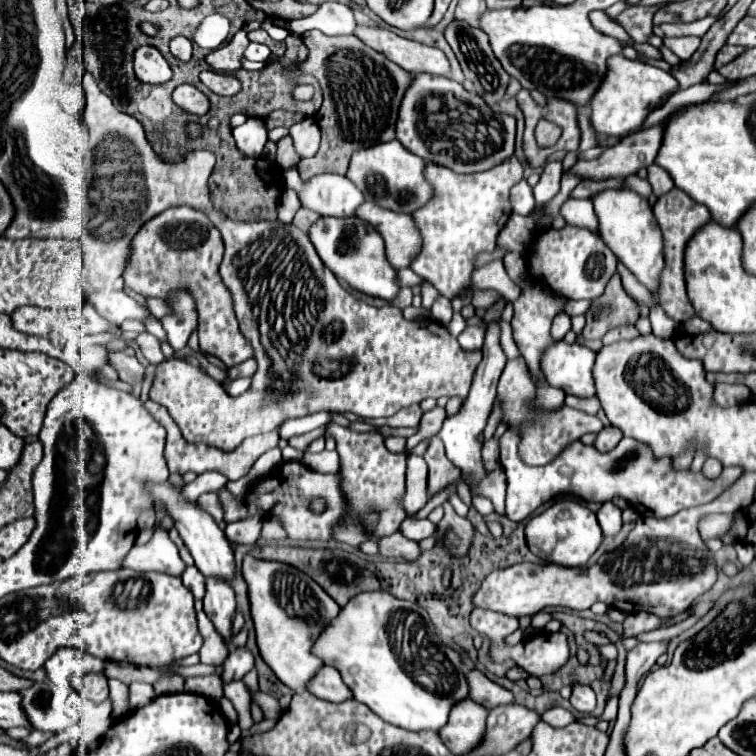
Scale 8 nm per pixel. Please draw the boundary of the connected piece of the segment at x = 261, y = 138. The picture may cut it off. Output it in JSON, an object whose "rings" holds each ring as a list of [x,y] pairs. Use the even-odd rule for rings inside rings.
{"rings":[[[250,117],[244,125],[234,129],[234,139],[243,155],[257,158],[268,141],[268,129],[261,118]]]}

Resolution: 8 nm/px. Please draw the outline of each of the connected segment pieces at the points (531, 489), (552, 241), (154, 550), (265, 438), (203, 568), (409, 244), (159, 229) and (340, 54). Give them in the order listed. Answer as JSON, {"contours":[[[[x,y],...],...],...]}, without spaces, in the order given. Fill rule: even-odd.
{"contours":[[[[512,427],[500,437],[500,463],[506,471],[508,493],[506,493],[506,517],[512,521],[526,519],[542,503],[558,493],[574,493],[586,501],[612,501],[614,497],[626,499],[644,517],[670,517],[682,509],[712,501],[728,485],[742,475],[738,467],[726,467],[718,479],[706,479],[702,473],[674,471],[668,457],[656,459],[652,451],[636,439],[624,437],[612,451],[600,453],[594,445],[572,441],[562,453],[544,467],[532,467],[520,461],[518,445],[522,441],[522,429]]],[[[566,225],[560,231],[548,229],[538,235],[534,251],[528,255],[528,267],[534,281],[546,281],[546,285],[552,285],[552,289],[566,299],[596,299],[604,293],[608,279],[616,273],[616,255],[596,233]]],[[[162,506],[154,508],[156,522],[154,523],[154,535],[148,543],[132,547],[132,551],[124,559],[124,567],[130,567],[134,571],[162,571],[168,575],[180,575],[184,571],[184,561],[178,555],[176,545],[170,541],[168,531],[162,529],[162,518],[165,510]]],[[[146,401],[144,405],[146,405],[146,409],[156,417],[156,421],[158,421],[164,429],[168,429],[164,457],[166,457],[166,461],[168,461],[168,469],[174,471],[174,473],[180,473],[180,475],[186,473],[186,471],[194,471],[194,473],[198,473],[198,475],[200,475],[200,473],[206,473],[206,471],[218,471],[218,473],[222,473],[224,477],[228,477],[228,481],[238,481],[238,479],[242,479],[242,477],[250,471],[250,467],[254,465],[254,461],[256,461],[264,451],[276,447],[276,443],[278,443],[278,431],[272,431],[272,433],[268,433],[268,435],[250,437],[250,439],[244,441],[236,451],[222,451],[222,449],[216,449],[216,447],[210,447],[210,445],[204,445],[204,443],[188,443],[188,441],[184,441],[184,437],[182,437],[180,431],[178,431],[178,425],[174,423],[174,419],[168,415],[168,411],[166,411],[162,405],[158,405],[158,403],[154,403],[154,401]]],[[[166,481],[164,485],[152,485],[152,497],[154,497],[154,503],[162,501],[168,509],[168,515],[176,521],[176,529],[180,533],[180,537],[184,539],[186,547],[190,549],[192,557],[194,557],[194,563],[196,567],[200,569],[200,573],[204,577],[216,577],[216,579],[222,579],[222,581],[232,581],[234,575],[236,575],[236,563],[234,563],[234,553],[232,553],[232,545],[230,541],[226,539],[224,531],[216,525],[216,521],[204,513],[198,503],[188,503],[180,491],[174,491],[170,489],[170,483]]],[[[366,203],[358,209],[358,217],[366,223],[374,225],[386,243],[386,255],[388,261],[396,269],[410,267],[410,261],[418,257],[422,237],[420,229],[410,215],[400,215],[390,209],[380,209],[376,203]]],[[[172,207],[150,219],[132,241],[132,261],[124,271],[124,281],[144,297],[166,299],[182,289],[192,293],[198,311],[198,335],[202,353],[218,357],[226,367],[234,367],[252,357],[252,347],[238,327],[232,309],[232,295],[218,273],[224,241],[204,211],[190,207]],[[184,273],[184,287],[180,275]]],[[[310,30],[302,35],[302,39],[308,47],[308,61],[300,63],[300,73],[314,75],[324,91],[324,103],[316,113],[322,143],[314,157],[314,175],[346,175],[354,151],[396,137],[400,99],[404,97],[412,77],[382,53],[364,45],[358,37],[328,37],[321,31]]]]}

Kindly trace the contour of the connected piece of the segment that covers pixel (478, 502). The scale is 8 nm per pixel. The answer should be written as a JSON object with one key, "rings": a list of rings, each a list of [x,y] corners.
{"rings":[[[474,496],[472,499],[472,505],[483,516],[494,512],[494,506],[492,502],[482,496]]]}

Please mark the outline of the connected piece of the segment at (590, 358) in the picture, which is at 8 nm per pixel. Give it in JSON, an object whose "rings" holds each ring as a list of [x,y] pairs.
{"rings":[[[556,341],[548,353],[544,353],[542,359],[542,371],[544,377],[550,385],[562,389],[568,395],[576,395],[576,397],[594,397],[596,395],[596,387],[594,387],[594,377],[592,377],[592,365],[596,361],[596,351],[580,345],[580,343],[572,343],[566,345],[564,341]]]}

